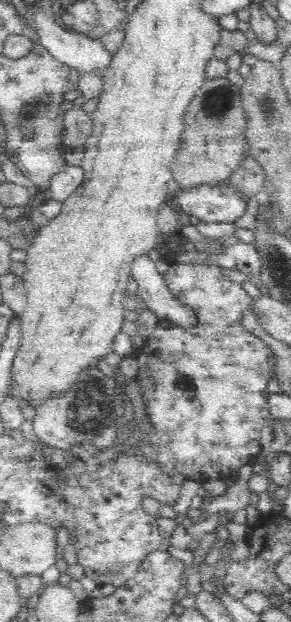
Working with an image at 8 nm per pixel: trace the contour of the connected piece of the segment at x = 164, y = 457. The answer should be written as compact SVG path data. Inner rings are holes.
M171 263L163 276L175 299L195 311L196 324L183 329L171 322L159 322L143 346L137 349L139 374L136 378L154 430L135 445L145 456L159 460L171 475L181 473L199 482L225 480L227 475L233 475L241 466L253 462L262 451L259 444L261 430L274 420L268 411L267 386L274 377L275 358L263 340L239 325L239 317L246 314L252 298L239 282L229 280L218 266Z

